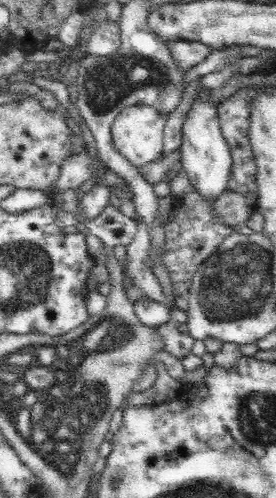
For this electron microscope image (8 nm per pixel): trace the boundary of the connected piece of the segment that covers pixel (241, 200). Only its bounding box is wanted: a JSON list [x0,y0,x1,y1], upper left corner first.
[212,190,259,227]

